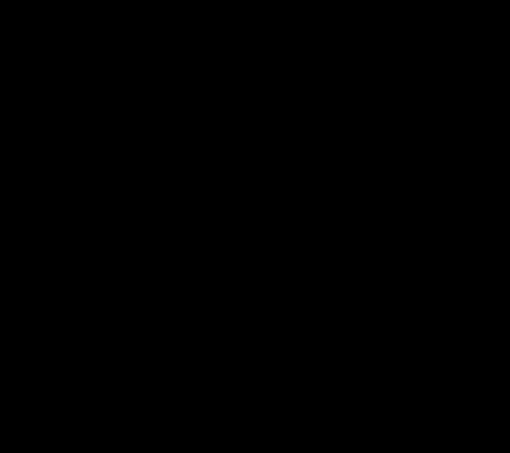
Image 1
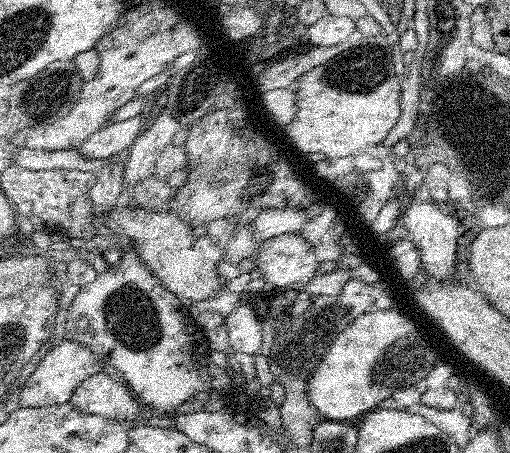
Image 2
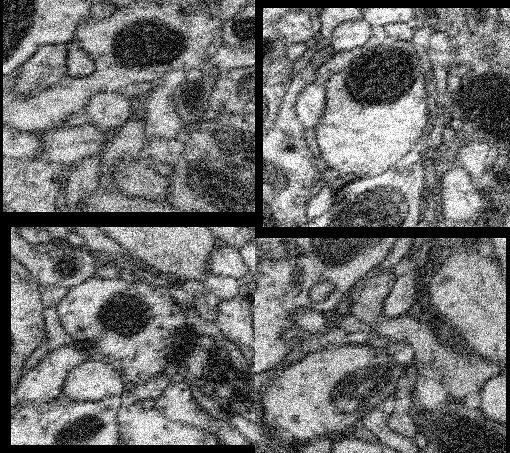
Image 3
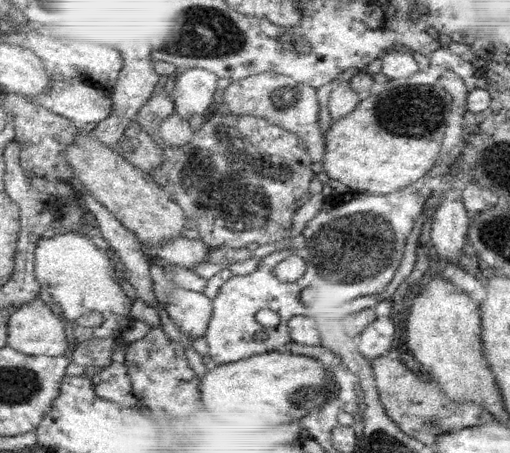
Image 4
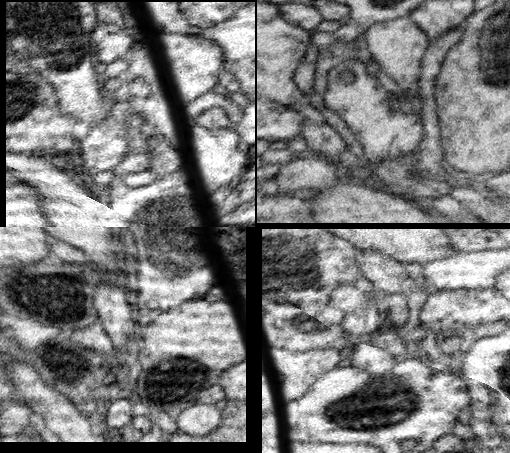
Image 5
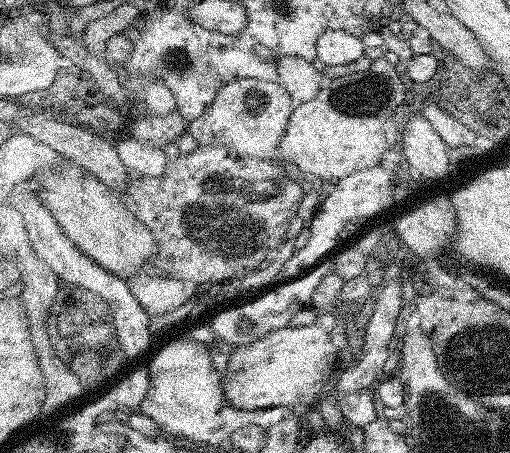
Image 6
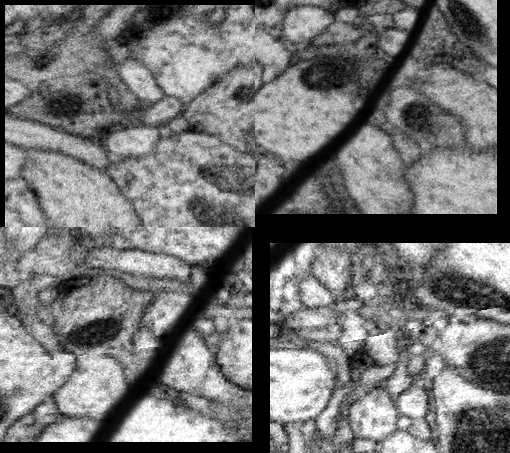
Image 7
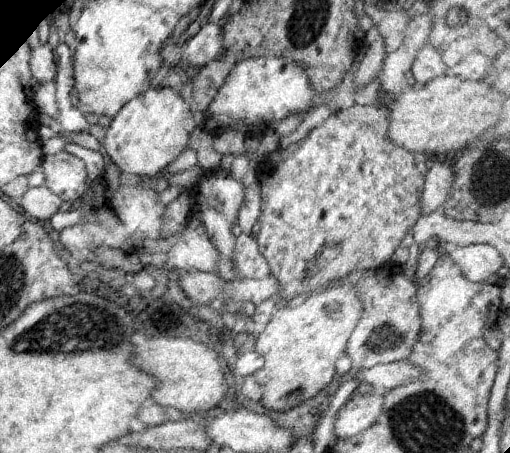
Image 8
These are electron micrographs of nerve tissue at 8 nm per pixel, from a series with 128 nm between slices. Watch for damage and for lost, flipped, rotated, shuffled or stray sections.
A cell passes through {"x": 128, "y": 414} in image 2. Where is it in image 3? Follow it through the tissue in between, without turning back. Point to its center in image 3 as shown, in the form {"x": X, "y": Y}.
{"x": 91, "y": 381}

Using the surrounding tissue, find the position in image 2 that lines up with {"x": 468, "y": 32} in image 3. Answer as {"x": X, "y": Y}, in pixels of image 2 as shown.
{"x": 432, "y": 34}

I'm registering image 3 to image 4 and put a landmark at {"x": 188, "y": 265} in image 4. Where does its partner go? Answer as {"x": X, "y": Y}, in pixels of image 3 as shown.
{"x": 215, "y": 273}

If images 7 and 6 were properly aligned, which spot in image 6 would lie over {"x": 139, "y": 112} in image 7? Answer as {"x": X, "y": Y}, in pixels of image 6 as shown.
{"x": 149, "y": 114}

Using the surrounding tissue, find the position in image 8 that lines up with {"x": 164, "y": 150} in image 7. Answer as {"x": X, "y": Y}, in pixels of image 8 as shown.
{"x": 397, "y": 218}

